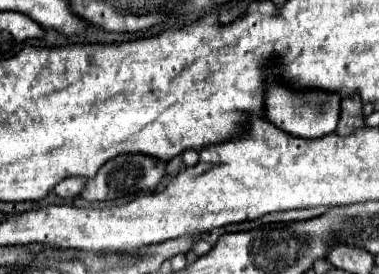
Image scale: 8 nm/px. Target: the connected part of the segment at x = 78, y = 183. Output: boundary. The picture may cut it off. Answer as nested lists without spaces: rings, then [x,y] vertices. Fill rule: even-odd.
[[[70,177],[70,179],[66,179],[64,183],[58,183],[58,185],[54,187],[54,193],[56,193],[58,197],[62,197],[62,199],[72,199],[72,197],[80,195],[84,183],[86,183],[86,179],[82,179],[82,177],[74,177],[74,179]]]

